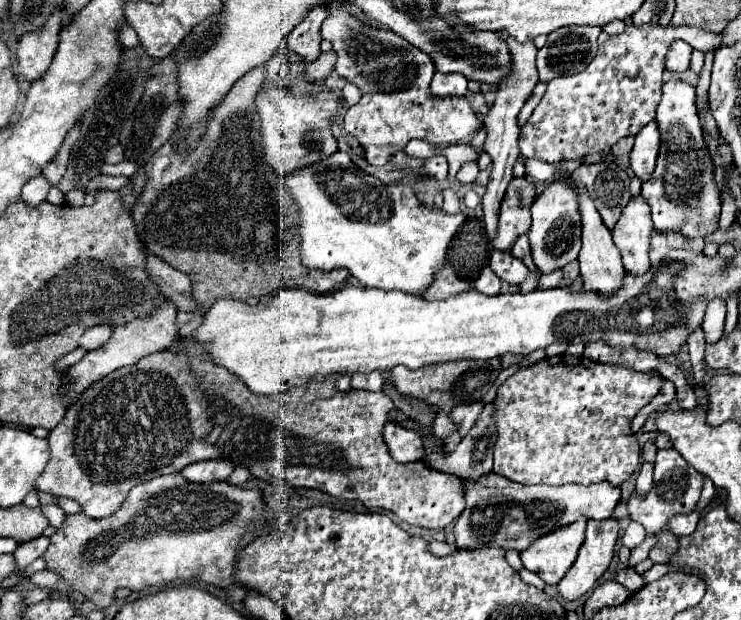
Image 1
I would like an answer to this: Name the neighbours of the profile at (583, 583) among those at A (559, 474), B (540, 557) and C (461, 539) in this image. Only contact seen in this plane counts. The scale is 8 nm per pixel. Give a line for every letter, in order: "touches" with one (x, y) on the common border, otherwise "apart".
A: apart
B: touches (576, 555)
C: touches (599, 520)

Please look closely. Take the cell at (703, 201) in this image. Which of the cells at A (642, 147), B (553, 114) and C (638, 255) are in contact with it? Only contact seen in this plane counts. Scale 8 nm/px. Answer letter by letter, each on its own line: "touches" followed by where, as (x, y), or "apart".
A: touches (658, 151)
B: touches (659, 100)
C: touches (649, 210)

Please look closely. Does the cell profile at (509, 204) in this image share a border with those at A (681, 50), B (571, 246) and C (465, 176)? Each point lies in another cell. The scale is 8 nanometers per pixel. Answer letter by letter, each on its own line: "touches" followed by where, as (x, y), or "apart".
A: apart
B: touches (530, 212)
C: apart

